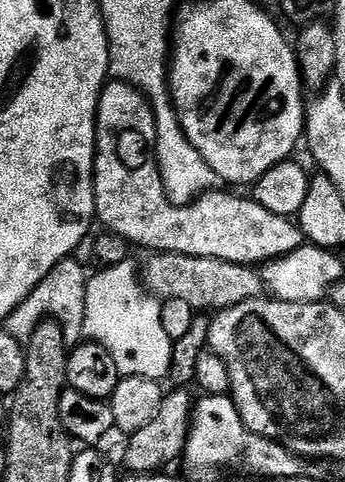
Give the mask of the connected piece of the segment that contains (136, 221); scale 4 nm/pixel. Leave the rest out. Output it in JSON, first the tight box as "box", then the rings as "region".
{"box":[95,81,304,268],"region":[[[108,81],[99,97],[95,121],[95,216],[104,231],[121,236],[132,247],[144,246],[147,252],[216,258],[254,268],[304,245],[298,221],[277,216],[269,212],[269,208],[261,208],[251,196],[242,198],[239,194],[226,194],[223,188],[216,188],[201,195],[190,206],[174,206],[163,187],[159,162],[155,159],[156,148],[157,124],[150,100],[129,82]]]}

